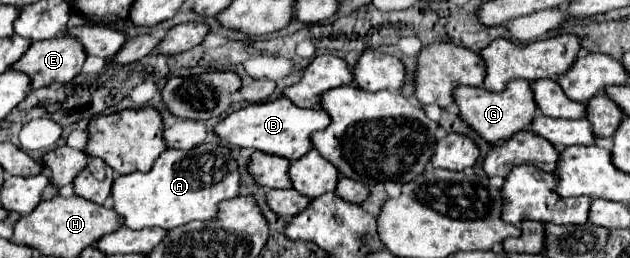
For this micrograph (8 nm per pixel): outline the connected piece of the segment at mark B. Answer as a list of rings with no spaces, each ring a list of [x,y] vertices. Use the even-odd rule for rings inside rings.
[[[283,96],[273,102],[249,104],[241,110],[231,112],[225,120],[221,120],[215,126],[215,134],[231,146],[255,148],[255,150],[263,150],[267,154],[297,160],[297,158],[305,156],[307,150],[311,150],[311,134],[327,128],[329,122],[331,120],[329,120],[327,112],[323,112],[323,108],[299,108]]]

